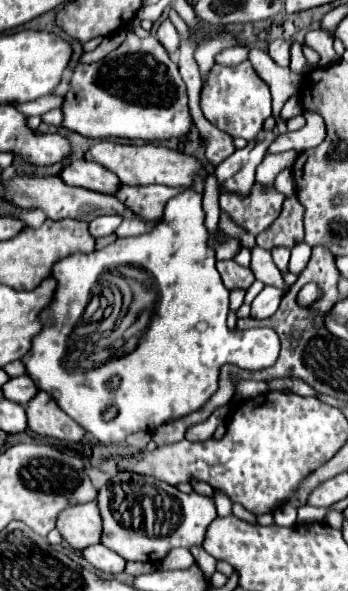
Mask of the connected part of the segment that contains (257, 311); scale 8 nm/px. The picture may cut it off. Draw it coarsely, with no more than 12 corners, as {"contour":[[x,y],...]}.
{"contour":[[266,286],[252,302],[252,318],[276,312],[284,292]]}

